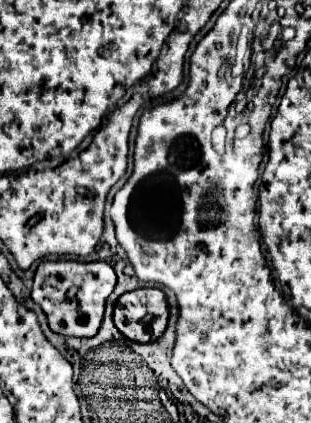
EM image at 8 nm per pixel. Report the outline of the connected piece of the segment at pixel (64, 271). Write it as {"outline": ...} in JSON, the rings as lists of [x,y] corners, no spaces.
{"outline":[[[58,260],[58,262],[42,262],[34,274],[32,300],[44,310],[50,330],[62,336],[78,336],[90,338],[98,332],[104,316],[106,298],[112,294],[116,286],[114,268],[106,262],[74,262],[74,260]]]}

